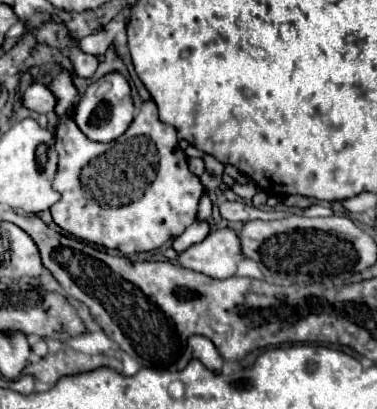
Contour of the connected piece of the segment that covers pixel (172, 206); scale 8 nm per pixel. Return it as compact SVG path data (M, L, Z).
M61 69L49 83L57 105L55 115L59 119L55 127L55 149L59 153L59 171L53 181L53 189L61 195L61 199L51 207L53 221L69 235L91 241L95 245L117 249L123 255L129 253L145 253L163 247L167 241L179 237L195 219L197 219L197 203L203 195L203 185L197 175L193 175L187 167L187 157L177 143L177 133L171 125L165 125L157 117L157 105L153 101L145 101L129 125L129 129L117 139L109 143L89 141L77 123L71 119L71 109L77 103L77 89L73 85L73 77L69 71Z

